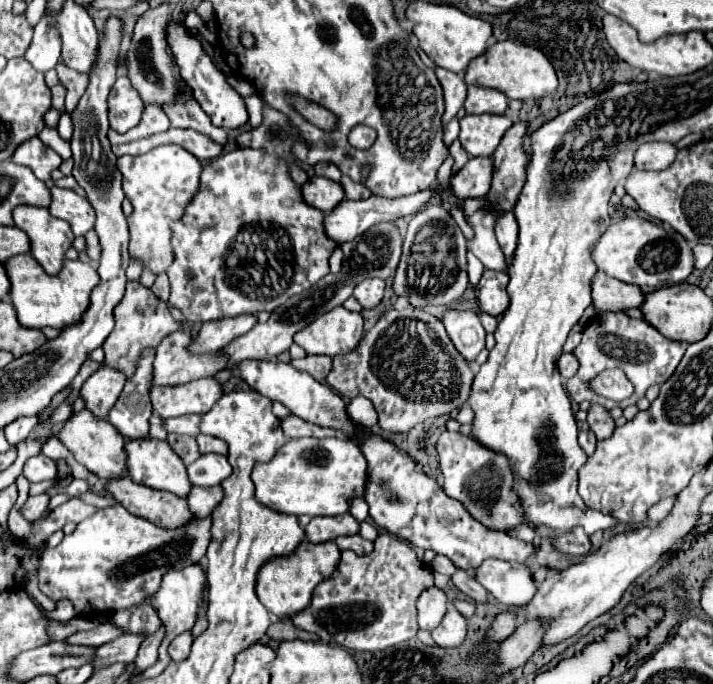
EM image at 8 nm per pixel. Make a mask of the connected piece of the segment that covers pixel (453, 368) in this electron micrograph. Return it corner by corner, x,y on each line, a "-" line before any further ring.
410,307
402,311
388,309
378,319
378,323
364,333
364,339
358,343
354,351
334,357
334,367
326,377
326,381
342,397
348,399
356,395
368,397
378,411
378,425
392,433
406,433
430,417
448,415
450,411
456,411
468,401
474,371
470,363
456,351
450,337
446,335
438,337
432,333
434,333
432,327
414,327
414,329
410,327

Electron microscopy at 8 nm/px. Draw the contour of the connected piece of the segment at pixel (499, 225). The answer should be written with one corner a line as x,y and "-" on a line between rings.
506,211
502,215
496,217
496,239
508,259
508,263
512,261
512,255
514,255
514,247
518,243
518,221
514,217
512,211

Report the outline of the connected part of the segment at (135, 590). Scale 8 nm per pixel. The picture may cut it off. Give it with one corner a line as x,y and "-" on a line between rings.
122,505
100,509
98,515
82,521
72,535
66,535
58,547
40,555
40,591
52,601
72,601
74,611
86,619
142,605
158,591
166,571
200,563
212,539
210,527
210,519
198,517
198,523
170,531
130,515

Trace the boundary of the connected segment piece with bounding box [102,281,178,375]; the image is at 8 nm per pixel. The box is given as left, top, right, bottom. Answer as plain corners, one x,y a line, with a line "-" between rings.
128,281
122,301
114,307
114,319
116,319
116,325
114,325
112,333
106,337
106,341
102,345
104,365
112,367
112,369
116,369
124,375
134,373
134,359
138,359
142,349
156,347
164,339
164,335
178,329
178,323
174,323
166,303
162,299
158,299
140,281

